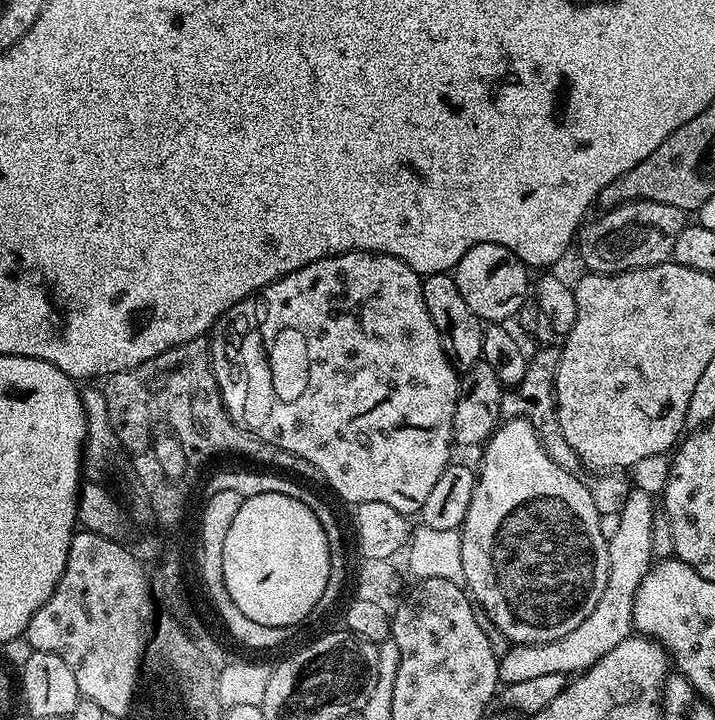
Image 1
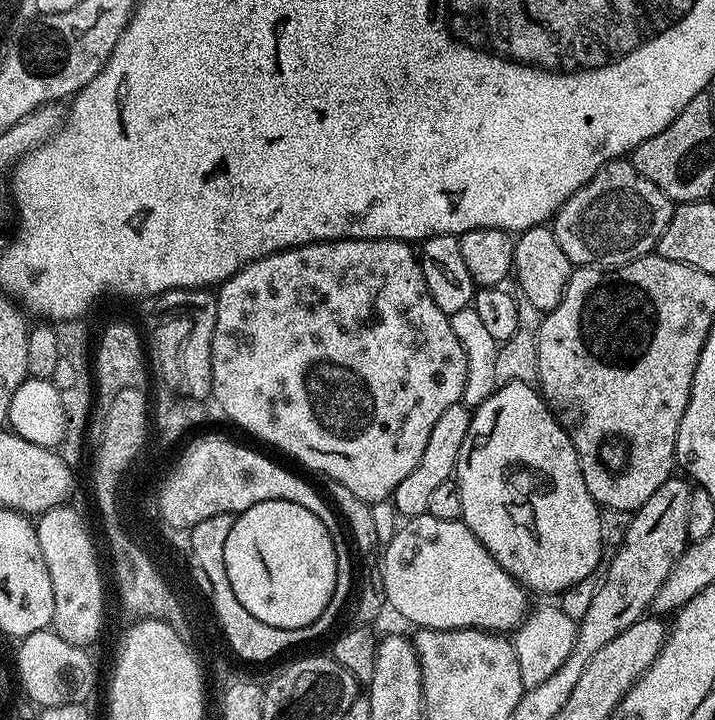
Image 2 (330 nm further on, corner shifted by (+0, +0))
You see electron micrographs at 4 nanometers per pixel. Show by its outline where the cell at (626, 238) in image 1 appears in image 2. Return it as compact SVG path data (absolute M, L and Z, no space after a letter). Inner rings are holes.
M621 158L602 165L590 182L581 186L565 204L561 204L550 227L558 238L558 246L562 246L562 254L566 254L572 265L618 270L624 264L656 252L656 244L670 222L673 207L673 201L662 194L650 178L638 174L631 159Z

